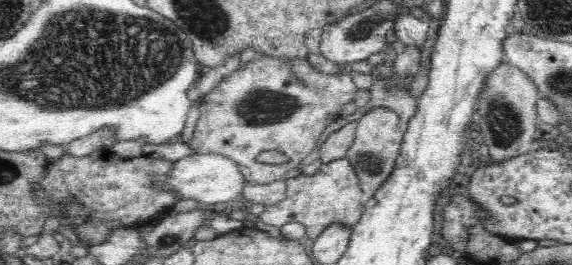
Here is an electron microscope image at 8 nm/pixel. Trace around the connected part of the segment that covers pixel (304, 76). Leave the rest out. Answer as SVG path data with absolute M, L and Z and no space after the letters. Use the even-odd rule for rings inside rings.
M261 55L243 68L233 71L220 82L214 91L202 97L200 115L196 122L194 137L189 146L195 154L214 153L234 161L246 183L269 184L284 179L284 175L297 169L300 162L321 143L324 135L342 120L342 107L354 99L356 84L347 71L336 74L321 73L304 59L283 59ZM265 151L279 151L288 158L288 163L270 165L258 163L257 157Z

